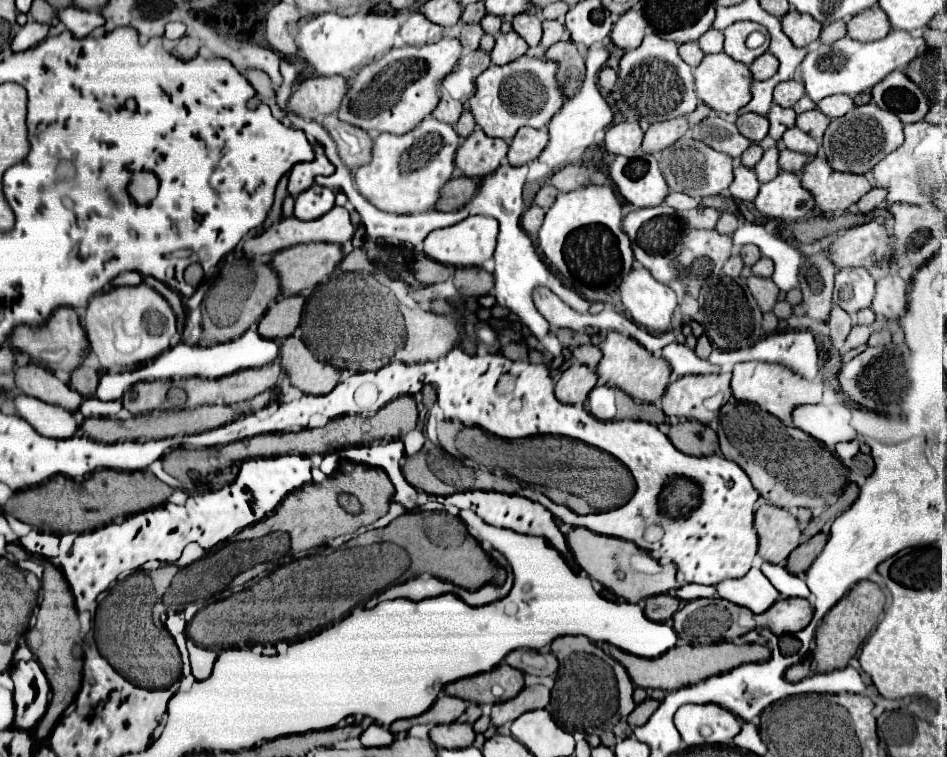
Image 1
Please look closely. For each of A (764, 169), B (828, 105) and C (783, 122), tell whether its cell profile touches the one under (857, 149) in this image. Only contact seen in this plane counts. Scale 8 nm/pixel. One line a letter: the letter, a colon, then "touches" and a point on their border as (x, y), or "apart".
A: apart
B: touches (844, 113)
C: apart

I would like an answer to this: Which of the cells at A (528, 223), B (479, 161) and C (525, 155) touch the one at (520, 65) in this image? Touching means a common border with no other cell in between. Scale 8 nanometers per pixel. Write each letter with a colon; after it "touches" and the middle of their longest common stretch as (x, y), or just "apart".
A: apart
B: touches (491, 136)
C: touches (527, 126)

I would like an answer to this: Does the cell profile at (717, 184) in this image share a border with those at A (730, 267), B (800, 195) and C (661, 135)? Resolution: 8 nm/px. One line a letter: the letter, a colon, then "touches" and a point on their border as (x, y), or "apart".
A: apart
B: apart
C: touches (673, 143)

